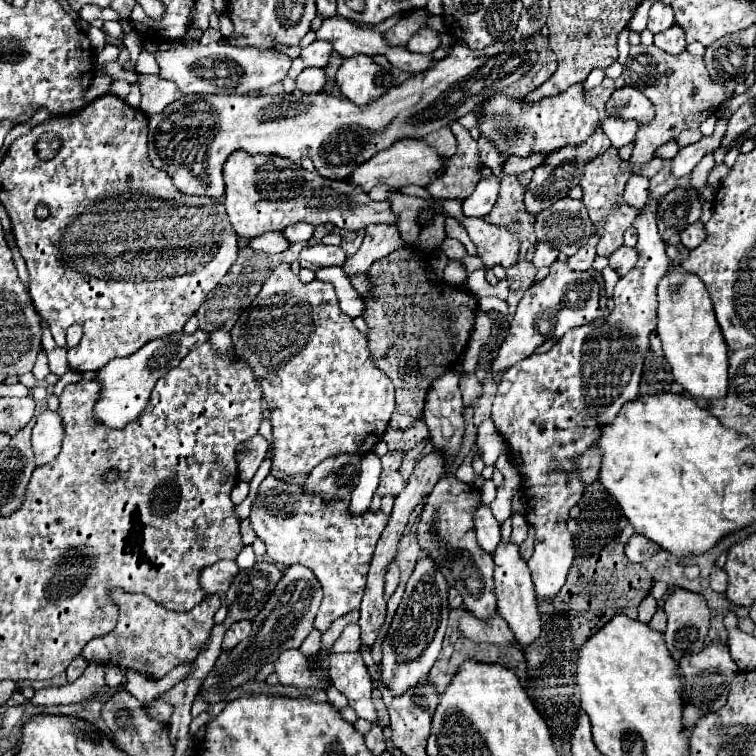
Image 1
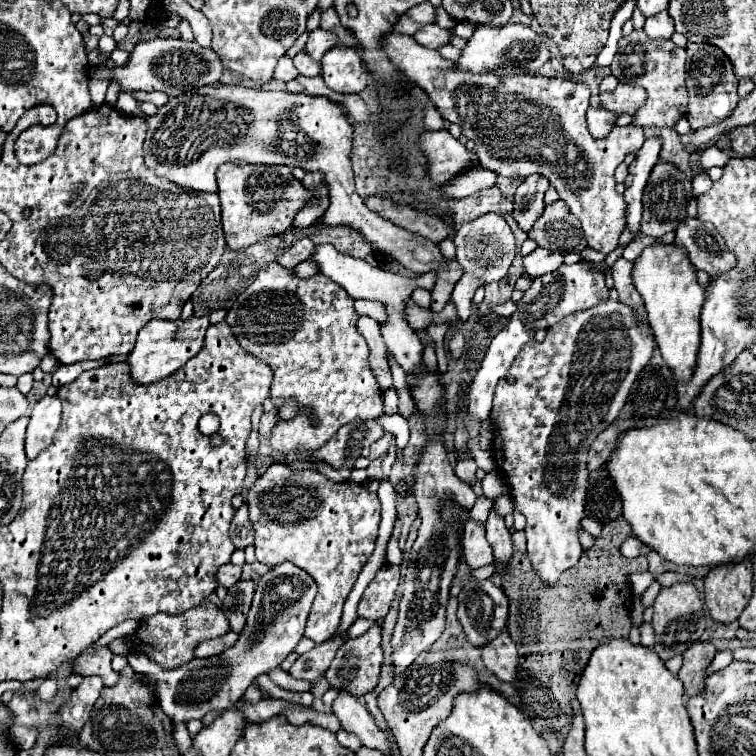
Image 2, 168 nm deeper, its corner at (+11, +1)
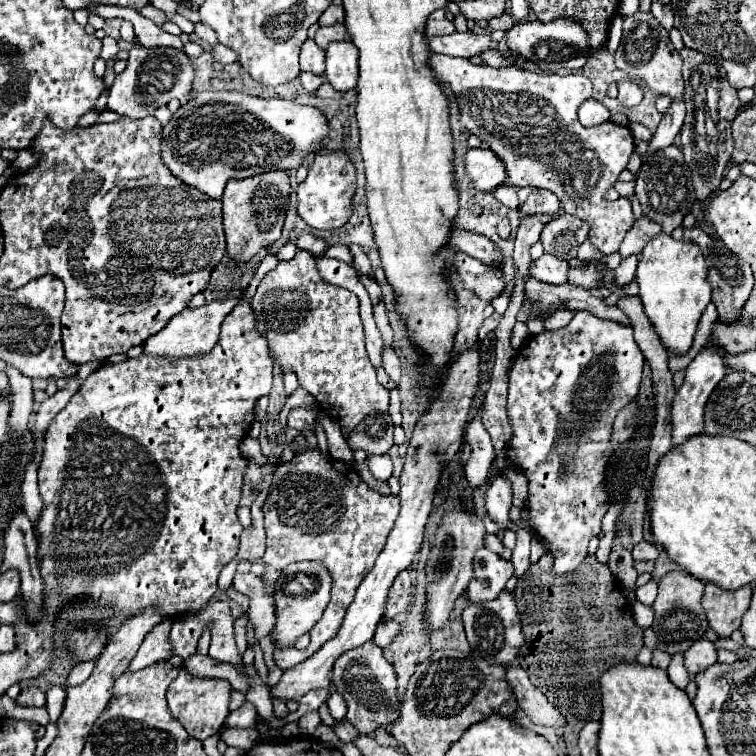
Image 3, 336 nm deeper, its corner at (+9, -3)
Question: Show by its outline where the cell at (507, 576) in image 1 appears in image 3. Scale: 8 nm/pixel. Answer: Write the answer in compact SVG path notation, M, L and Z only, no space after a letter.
M496 474L490 480L490 486L486 490L486 510L488 516L504 526L508 522L508 510L512 506L512 484L504 474Z

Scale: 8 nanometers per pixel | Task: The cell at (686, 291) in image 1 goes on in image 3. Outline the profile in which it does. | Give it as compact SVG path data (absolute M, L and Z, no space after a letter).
M656 234L642 250L636 282L646 316L658 332L670 354L686 354L692 346L696 326L712 298L712 286L706 280L708 270L696 242L674 240L670 234Z

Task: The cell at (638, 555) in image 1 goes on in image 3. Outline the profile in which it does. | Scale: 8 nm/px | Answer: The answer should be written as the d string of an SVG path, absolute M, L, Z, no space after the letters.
M642 540L642 542L638 542L636 546L634 546L634 550L632 550L632 556L634 556L634 560L656 560L658 558L658 548L654 546L654 544L650 544L650 542L646 542L646 540Z

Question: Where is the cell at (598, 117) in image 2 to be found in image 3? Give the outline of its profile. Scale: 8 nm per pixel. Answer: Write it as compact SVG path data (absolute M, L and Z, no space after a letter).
M590 98L588 102L584 102L578 110L578 118L584 126L596 126L596 124L602 124L602 122L608 122L610 120L610 110L596 102L594 98Z

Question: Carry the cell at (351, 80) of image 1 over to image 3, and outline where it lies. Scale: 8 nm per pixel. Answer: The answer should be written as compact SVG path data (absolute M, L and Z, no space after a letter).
M350 40L332 42L326 48L326 78L340 92L348 92L356 88L358 50Z

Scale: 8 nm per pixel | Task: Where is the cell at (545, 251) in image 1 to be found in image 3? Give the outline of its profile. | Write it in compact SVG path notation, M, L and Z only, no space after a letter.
M544 254L530 266L530 276L548 284L566 284L568 270L570 266L566 260L560 260L552 254Z

